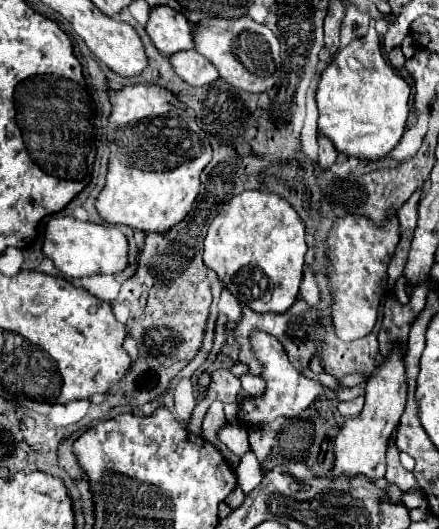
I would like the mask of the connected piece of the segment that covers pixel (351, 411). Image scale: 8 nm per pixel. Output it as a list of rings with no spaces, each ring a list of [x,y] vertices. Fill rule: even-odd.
[[[362,395],[352,399],[352,401],[338,401],[338,411],[344,417],[356,417],[362,411],[362,407],[364,407],[364,397]]]

